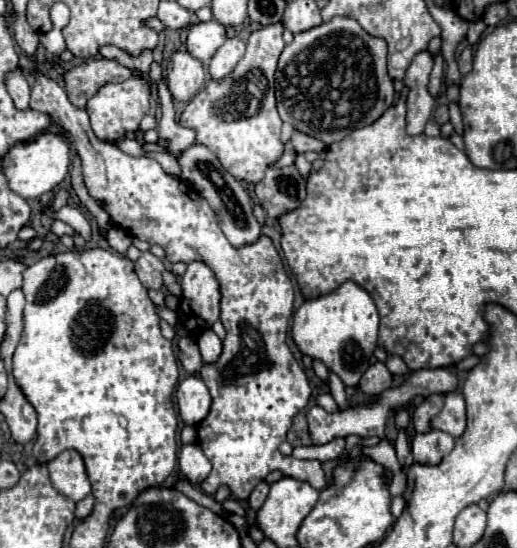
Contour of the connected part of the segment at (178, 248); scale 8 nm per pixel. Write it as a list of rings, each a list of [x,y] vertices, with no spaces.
[[[43,73],[35,77],[31,109],[49,115],[57,127],[63,127],[73,137],[83,161],[85,187],[97,205],[109,213],[111,225],[151,245],[161,245],[171,263],[205,261],[219,279],[221,321],[227,337],[223,339],[221,357],[201,367],[201,379],[213,397],[209,415],[197,427],[199,445],[213,463],[213,471],[201,483],[201,489],[213,495],[225,483],[237,499],[245,501],[255,485],[275,469],[283,475],[309,481],[319,491],[327,489],[329,483],[319,461],[299,461],[279,453],[279,443],[285,441],[293,415],[309,401],[311,385],[285,343],[295,295],[271,239],[261,235],[257,243],[235,249],[223,235],[217,215],[195,189],[167,175],[155,159],[133,157],[113,143],[99,141],[91,131],[87,111],[75,107],[63,87]]]

